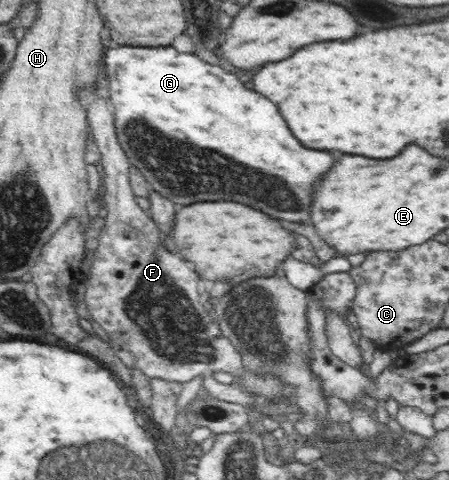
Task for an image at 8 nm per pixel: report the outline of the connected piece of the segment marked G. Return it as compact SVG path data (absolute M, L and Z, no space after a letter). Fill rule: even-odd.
M121 46L115 50L109 50L105 56L104 70L107 70L109 98L111 104L115 108L115 128L119 130L119 143L129 154L128 160L131 165L136 166L146 178L151 188L155 189L169 200L177 202L177 204L193 204L193 202L219 202L219 200L229 200L229 202L241 202L245 206L253 206L273 218L281 218L281 220L291 220L291 222L309 223L311 198L309 198L309 188L313 184L313 180L317 180L319 174L327 172L333 166L333 156L331 152L325 150L309 150L305 146L301 146L301 142L297 142L297 138L293 138L293 132L289 130L285 118L281 118L281 112L277 110L277 106L273 102L269 102L269 98L261 98L261 94L257 94L255 90L251 90L249 86L243 84L235 74L229 72L229 68L225 68L222 64L207 64L199 58L195 58L193 54L181 54L171 46L163 46L163 48L131 48L131 46ZM189 152L197 152L197 160L193 156L189 156Z

